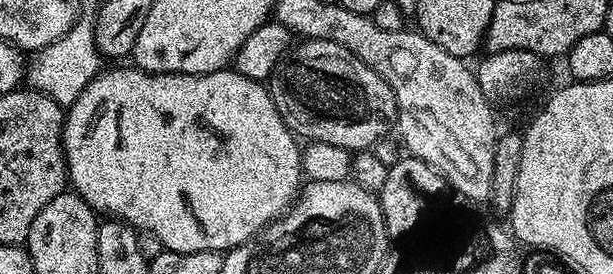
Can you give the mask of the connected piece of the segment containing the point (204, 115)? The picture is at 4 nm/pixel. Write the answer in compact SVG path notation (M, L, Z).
M129 65L129 67L112 67L109 71L107 68L101 70L99 75L92 78L86 85L86 89L82 89L82 93L78 93L78 101L74 101L71 107L67 108L64 116L64 160L68 166L68 182L71 190L82 196L84 200L92 206L93 211L97 213L103 213L103 211L105 211L105 213L108 214L105 216L115 217L117 220L127 223L129 227L136 228L137 231L149 231L150 233L154 233L154 237L158 237L158 241L162 241L162 245L166 251L177 251L178 253L218 251L228 253L231 252L233 247L242 247L249 241L255 240L265 227L269 226L273 221L279 220L281 216L287 212L288 208L292 206L297 196L299 196L302 190L301 156L301 144L298 142L294 132L284 124L284 116L278 113L278 109L274 105L272 95L268 92L267 86L265 86L261 80L239 75L235 69L225 69L215 71L214 73L206 73L205 75L175 75L174 73L153 75L151 71L141 71L140 68L135 65Z

